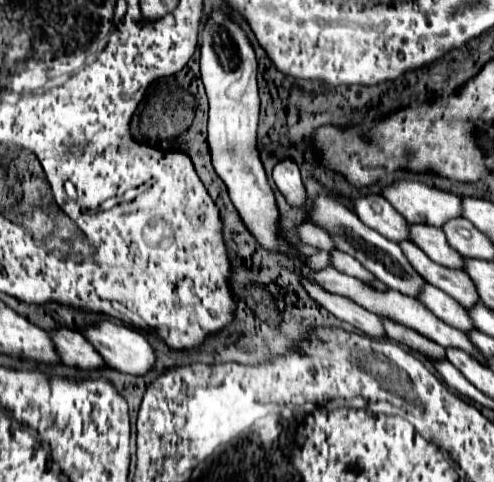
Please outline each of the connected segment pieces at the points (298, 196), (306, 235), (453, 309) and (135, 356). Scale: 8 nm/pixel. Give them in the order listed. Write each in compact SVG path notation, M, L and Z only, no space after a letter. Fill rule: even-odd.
M284 159L284 163L278 163L272 171L272 177L276 187L292 207L306 209L306 203L308 203L306 189L298 171L298 165L292 159Z
M310 223L300 225L300 229L296 231L294 237L298 241L302 241L304 245L312 245L312 247L326 249L326 251L336 249L336 243L334 243L334 239L330 239L330 233L328 231L320 231L320 227L314 227Z
M424 285L420 297L418 297L436 317L446 321L448 325L460 329L460 331L472 331L476 329L474 323L470 323L470 315L466 315L466 309L450 295L440 291L438 287Z
M100 321L82 329L82 335L106 359L106 365L128 375L142 377L156 365L156 353L150 343L132 327Z

